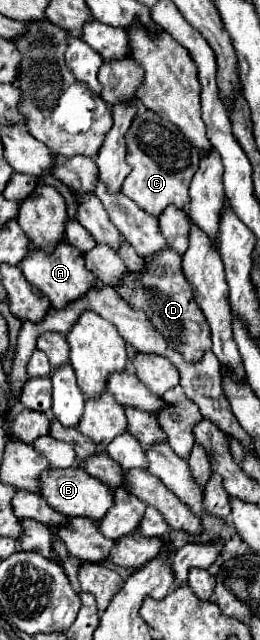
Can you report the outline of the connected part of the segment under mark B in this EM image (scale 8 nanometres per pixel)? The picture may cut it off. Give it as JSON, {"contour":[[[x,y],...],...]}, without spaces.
{"contour":[[[80,468],[44,470],[40,474],[40,494],[54,510],[70,518],[86,516],[92,520],[100,520],[112,506],[112,490],[104,482],[98,482],[98,478],[90,478],[90,474],[86,474]]]}

